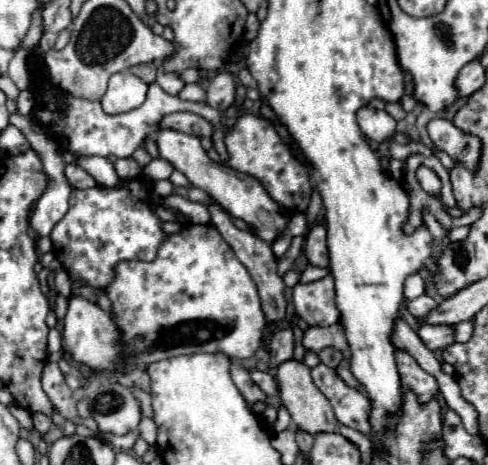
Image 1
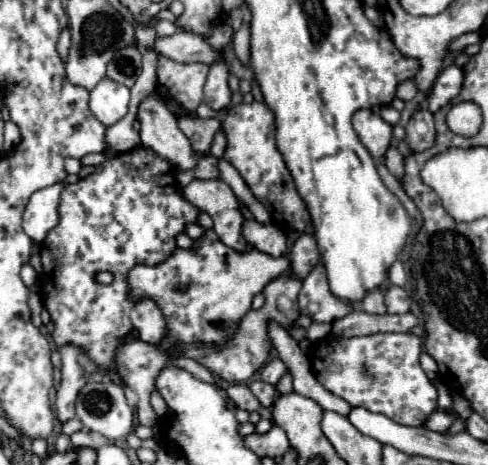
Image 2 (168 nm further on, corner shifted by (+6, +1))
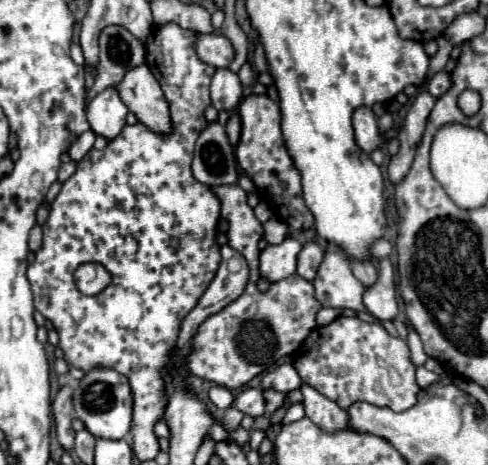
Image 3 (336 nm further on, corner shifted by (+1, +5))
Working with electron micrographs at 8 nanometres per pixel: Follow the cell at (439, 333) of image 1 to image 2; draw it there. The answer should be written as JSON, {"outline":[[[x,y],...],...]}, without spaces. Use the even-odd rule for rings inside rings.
{"outline":[[[385,332],[385,334],[371,334],[371,336],[357,336],[357,338],[333,338],[327,336],[319,344],[313,344],[307,352],[313,374],[317,380],[335,396],[347,400],[351,406],[363,406],[371,412],[385,414],[397,424],[407,426],[423,426],[427,418],[437,408],[437,388],[425,376],[419,356],[423,352],[423,340],[411,332]]]}

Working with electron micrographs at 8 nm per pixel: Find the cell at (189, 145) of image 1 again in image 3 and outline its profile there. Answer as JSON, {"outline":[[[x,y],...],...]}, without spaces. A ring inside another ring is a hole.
{"outline":[[[146,64],[130,68],[124,74],[122,82],[118,82],[114,88],[118,90],[128,110],[134,112],[140,122],[146,122],[150,130],[158,130],[162,134],[170,130],[170,110],[166,106],[158,80],[154,74],[150,74],[150,68]]]}

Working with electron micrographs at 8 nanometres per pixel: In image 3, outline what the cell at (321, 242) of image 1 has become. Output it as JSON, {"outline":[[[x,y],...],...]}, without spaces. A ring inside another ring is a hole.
{"outline":[[[316,242],[304,244],[302,252],[298,254],[298,274],[304,280],[312,282],[316,278],[316,272],[318,272],[318,266],[320,266],[322,258],[324,258],[324,250]]]}

